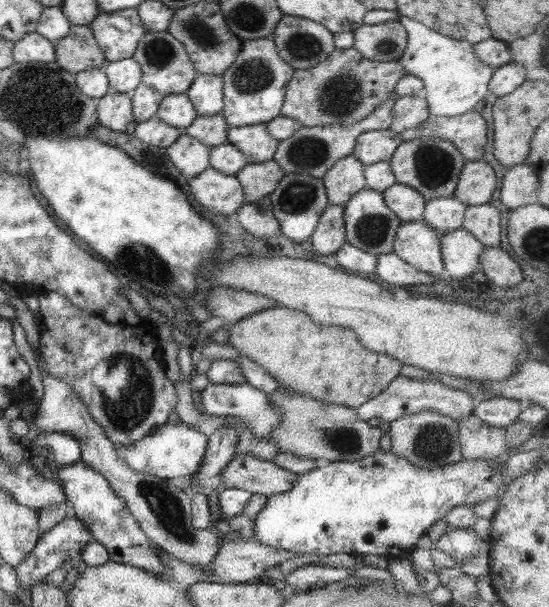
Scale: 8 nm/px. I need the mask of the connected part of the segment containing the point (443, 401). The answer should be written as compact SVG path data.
M399 375L397 376L397 378L395 378L395 380L393 380L388 385L388 388L385 389L385 391L381 392L379 395L377 395L377 397L371 400L368 400L367 402L364 402L363 404L361 404L361 406L358 406L357 408L353 408L353 410L356 412L357 418L361 419L362 421L367 421L369 420L369 418L380 418L381 422L385 424L389 424L390 422L393 422L396 418L401 418L403 415L417 414L418 412L423 412L424 409L434 410L435 412L438 412L440 415L447 416L449 418L452 418L454 421L458 421L459 419L466 418L467 415L471 415L471 412L473 411L473 408L474 408L472 407L472 410L471 410L471 404L473 404L473 398L469 396L467 391L461 392L461 390L454 390L453 388L448 388L447 386L443 386L443 384L440 384L438 381L435 381L435 380L432 380L432 381L421 381L419 379L407 380L403 376Z

